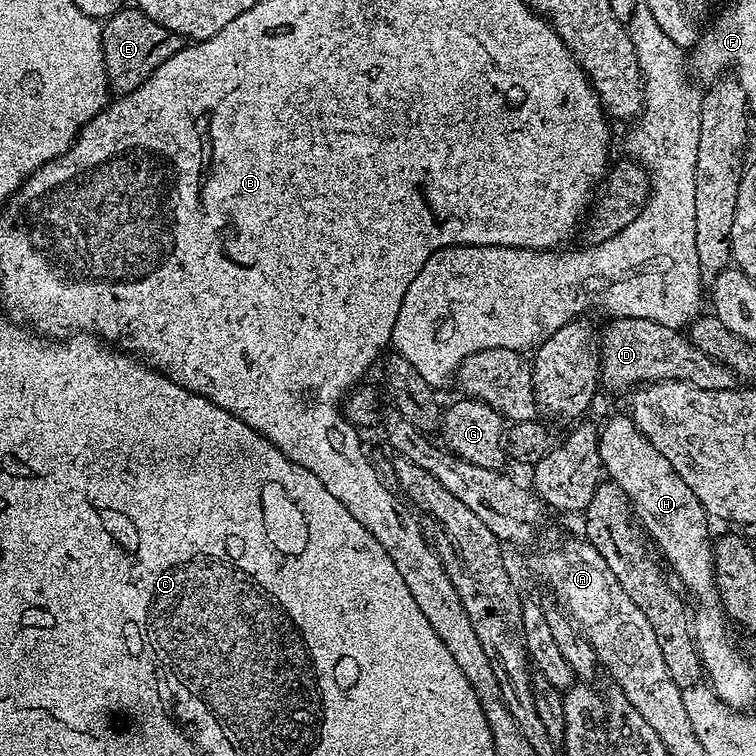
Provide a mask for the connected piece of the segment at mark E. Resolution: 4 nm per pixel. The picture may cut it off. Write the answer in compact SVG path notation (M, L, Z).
M125 6L116 12L113 16L107 17L102 24L102 50L104 51L104 69L108 75L108 87L113 93L123 94L138 90L142 82L146 82L166 62L166 58L174 58L178 50L184 48L186 41L184 37L166 30L166 26L158 26L154 18L150 18L145 12L141 12L135 6Z

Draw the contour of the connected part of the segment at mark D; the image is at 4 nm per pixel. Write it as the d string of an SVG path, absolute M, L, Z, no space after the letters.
M622 318L609 319L605 328L598 332L598 351L600 354L600 384L608 388L635 389L637 386L657 384L663 380L677 380L686 382L702 390L726 390L737 387L738 381L734 373L722 362L714 362L710 354L702 354L694 342L690 342L683 331L662 326L662 322L650 322L650 318Z

